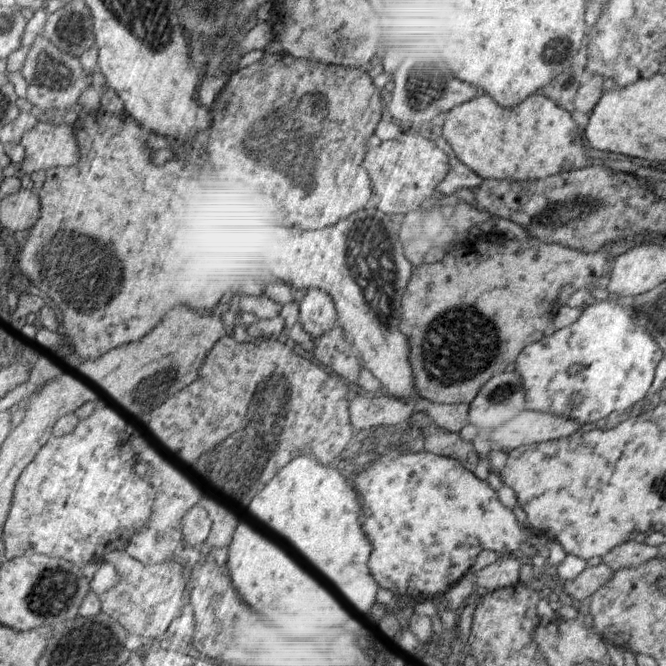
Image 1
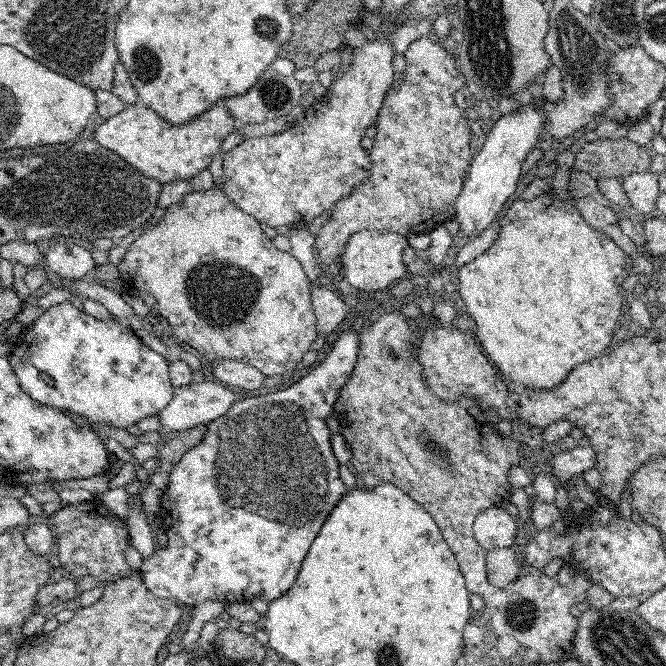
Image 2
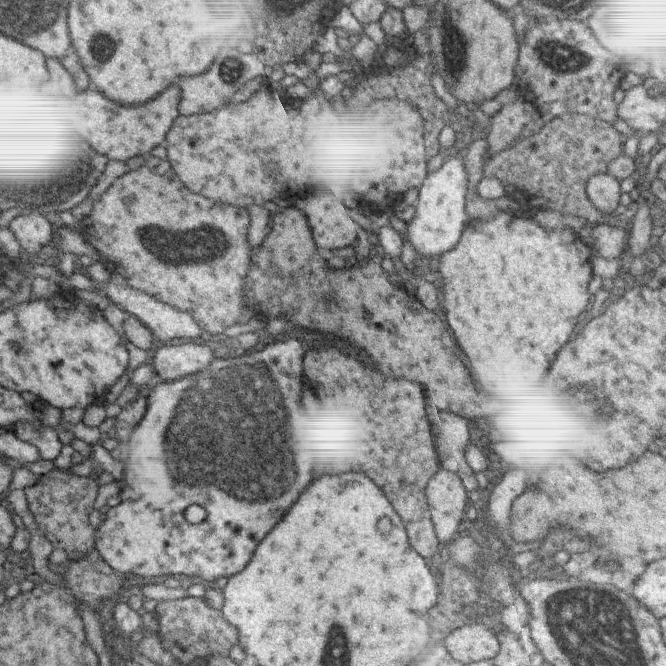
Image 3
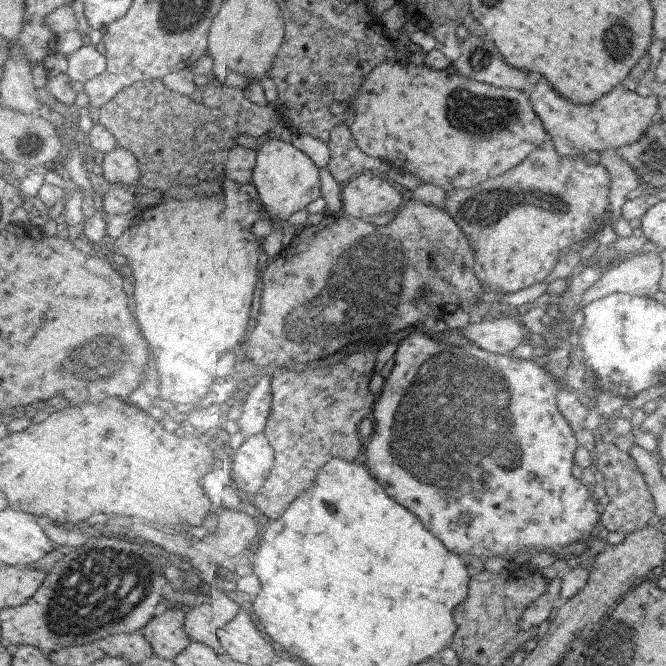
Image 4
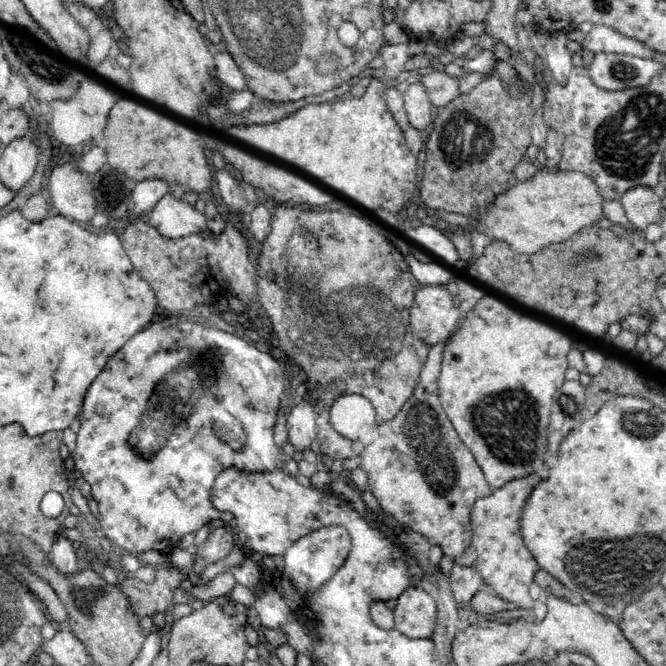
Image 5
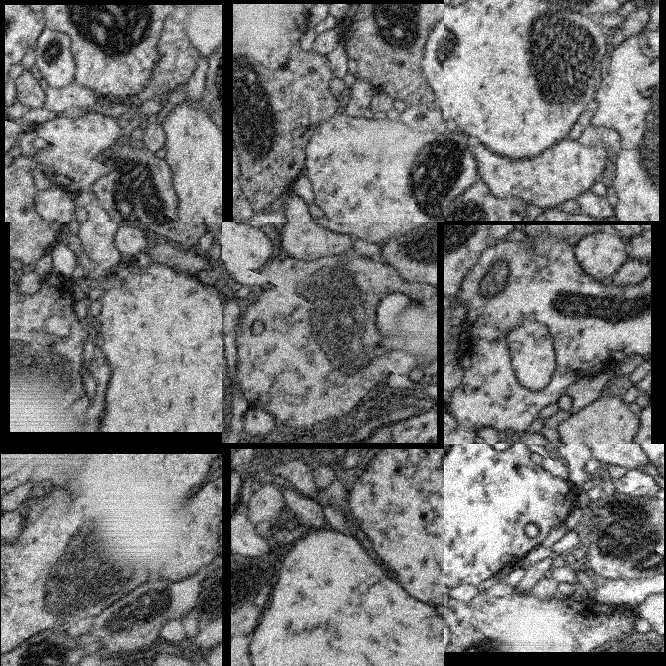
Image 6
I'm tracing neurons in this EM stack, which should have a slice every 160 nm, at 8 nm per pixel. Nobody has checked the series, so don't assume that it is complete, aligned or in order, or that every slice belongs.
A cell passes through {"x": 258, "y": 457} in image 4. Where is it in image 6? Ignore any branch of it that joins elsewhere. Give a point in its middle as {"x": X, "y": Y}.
{"x": 267, "y": 504}

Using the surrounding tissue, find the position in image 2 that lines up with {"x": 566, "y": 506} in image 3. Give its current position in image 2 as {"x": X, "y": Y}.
{"x": 598, "y": 522}

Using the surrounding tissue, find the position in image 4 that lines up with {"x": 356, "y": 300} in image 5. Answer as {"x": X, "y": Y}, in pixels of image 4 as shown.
{"x": 353, "y": 276}

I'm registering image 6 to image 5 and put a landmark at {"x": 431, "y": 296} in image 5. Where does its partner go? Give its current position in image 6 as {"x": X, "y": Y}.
{"x": 294, "y": 235}

